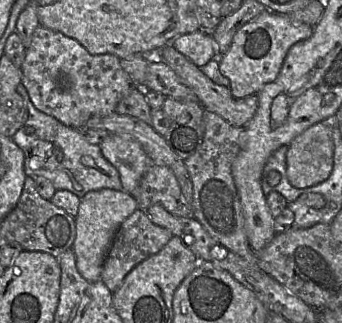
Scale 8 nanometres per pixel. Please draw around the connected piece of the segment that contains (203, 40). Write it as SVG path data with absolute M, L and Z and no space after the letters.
M198 30L176 37L171 44L178 52L200 68L210 60L214 58L219 59L220 57L220 54L217 53L215 41L210 33Z

